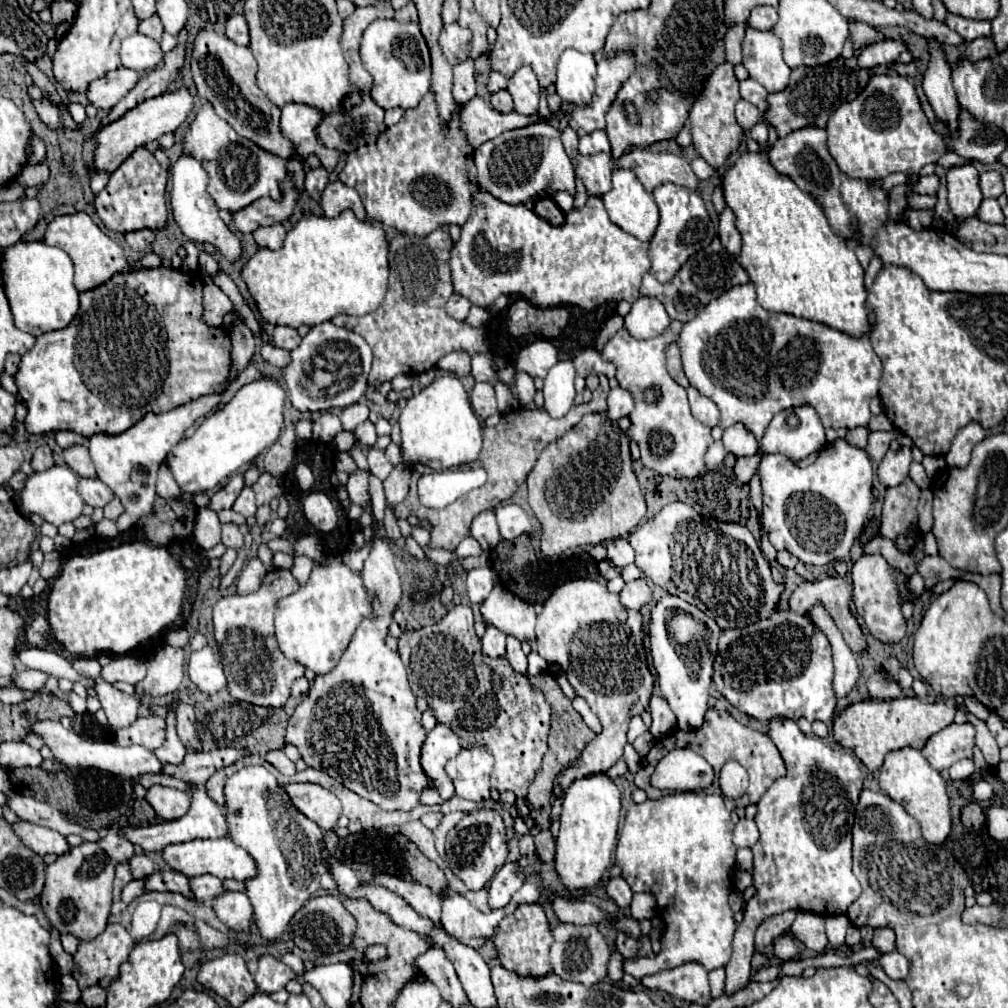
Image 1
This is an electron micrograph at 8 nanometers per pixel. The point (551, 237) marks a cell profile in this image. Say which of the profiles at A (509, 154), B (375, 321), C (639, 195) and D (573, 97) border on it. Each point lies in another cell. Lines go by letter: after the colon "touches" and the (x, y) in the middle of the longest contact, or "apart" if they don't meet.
A: touches (500, 199)
B: touches (450, 268)
C: touches (619, 225)
D: apart

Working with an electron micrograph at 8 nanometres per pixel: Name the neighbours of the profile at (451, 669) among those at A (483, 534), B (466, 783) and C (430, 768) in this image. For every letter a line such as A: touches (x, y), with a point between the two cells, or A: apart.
A: apart
B: touches (491, 755)
C: touches (452, 730)

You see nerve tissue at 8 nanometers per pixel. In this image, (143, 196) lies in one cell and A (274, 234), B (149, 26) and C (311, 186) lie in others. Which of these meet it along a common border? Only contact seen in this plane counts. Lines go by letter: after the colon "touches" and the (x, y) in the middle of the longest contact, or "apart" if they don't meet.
A: apart
B: apart
C: apart

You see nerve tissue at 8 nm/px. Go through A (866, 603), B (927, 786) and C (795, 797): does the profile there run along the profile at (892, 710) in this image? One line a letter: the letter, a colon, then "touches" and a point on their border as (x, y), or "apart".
A: apart
B: touches (894, 751)
C: touches (839, 742)

